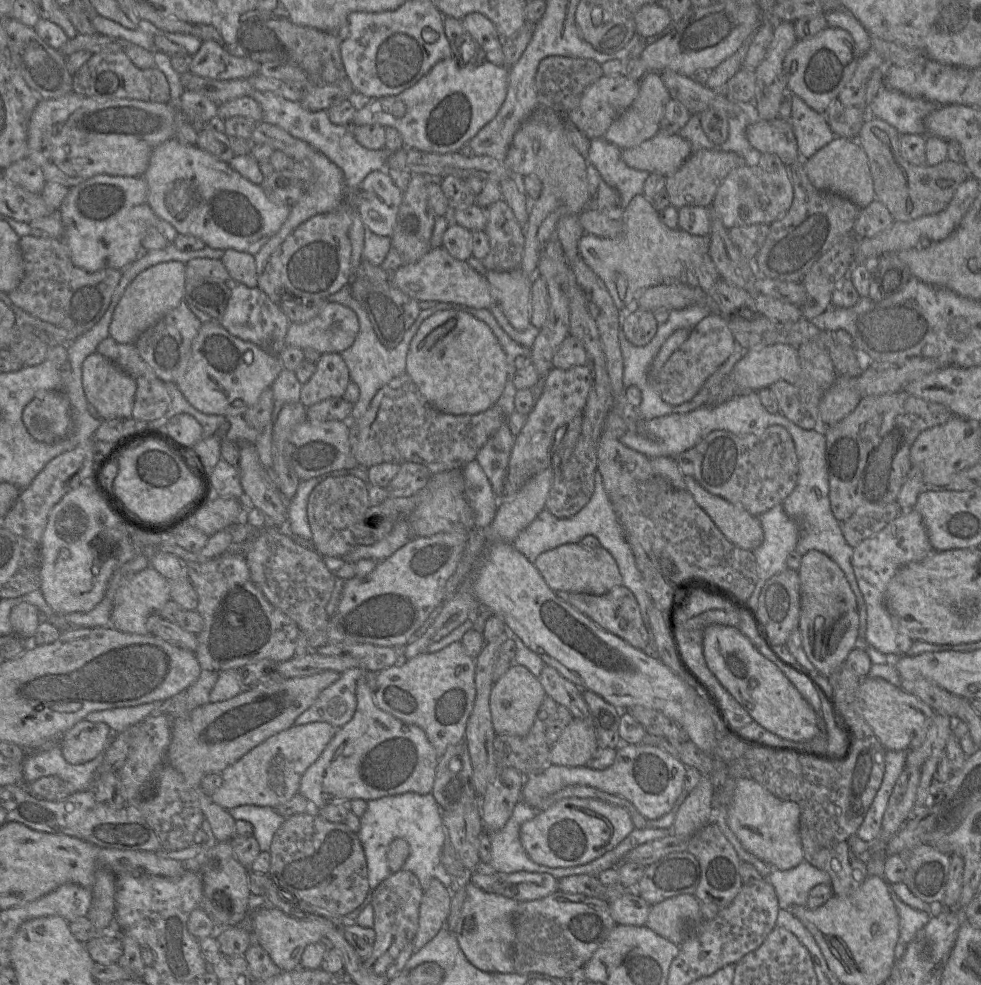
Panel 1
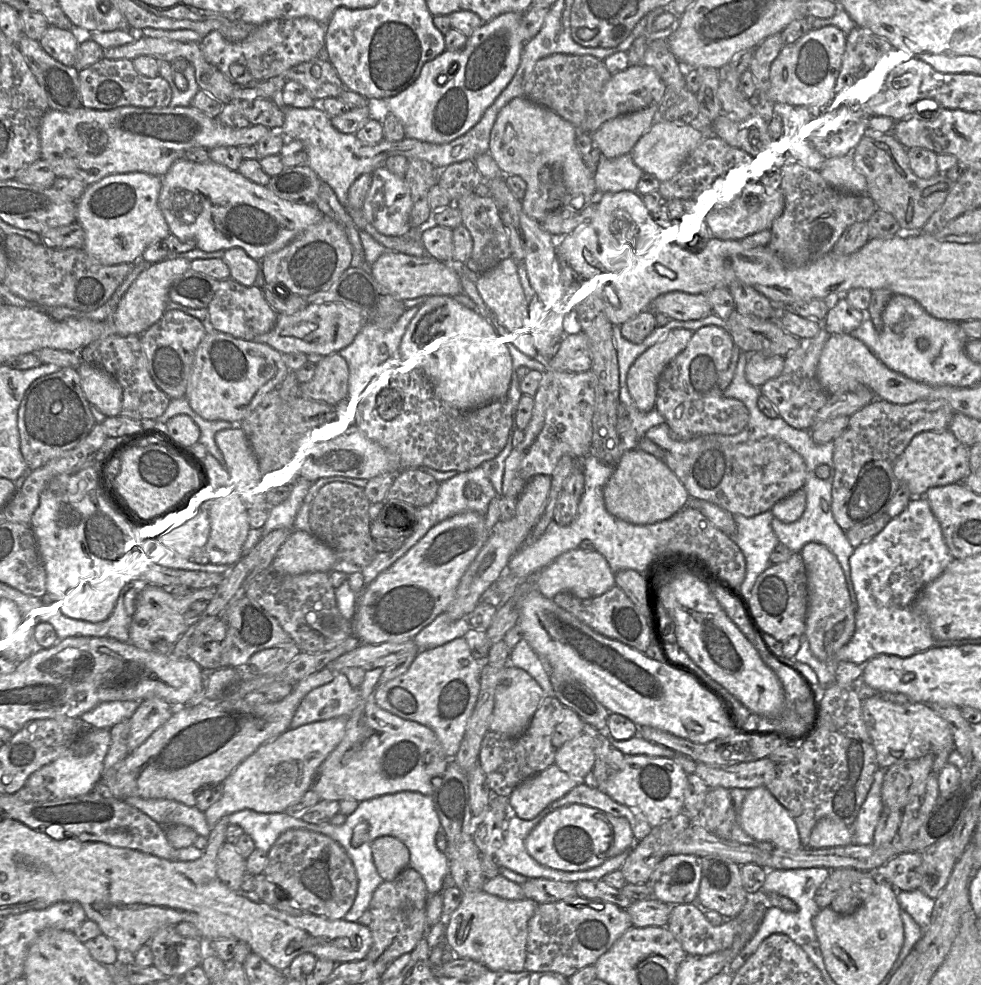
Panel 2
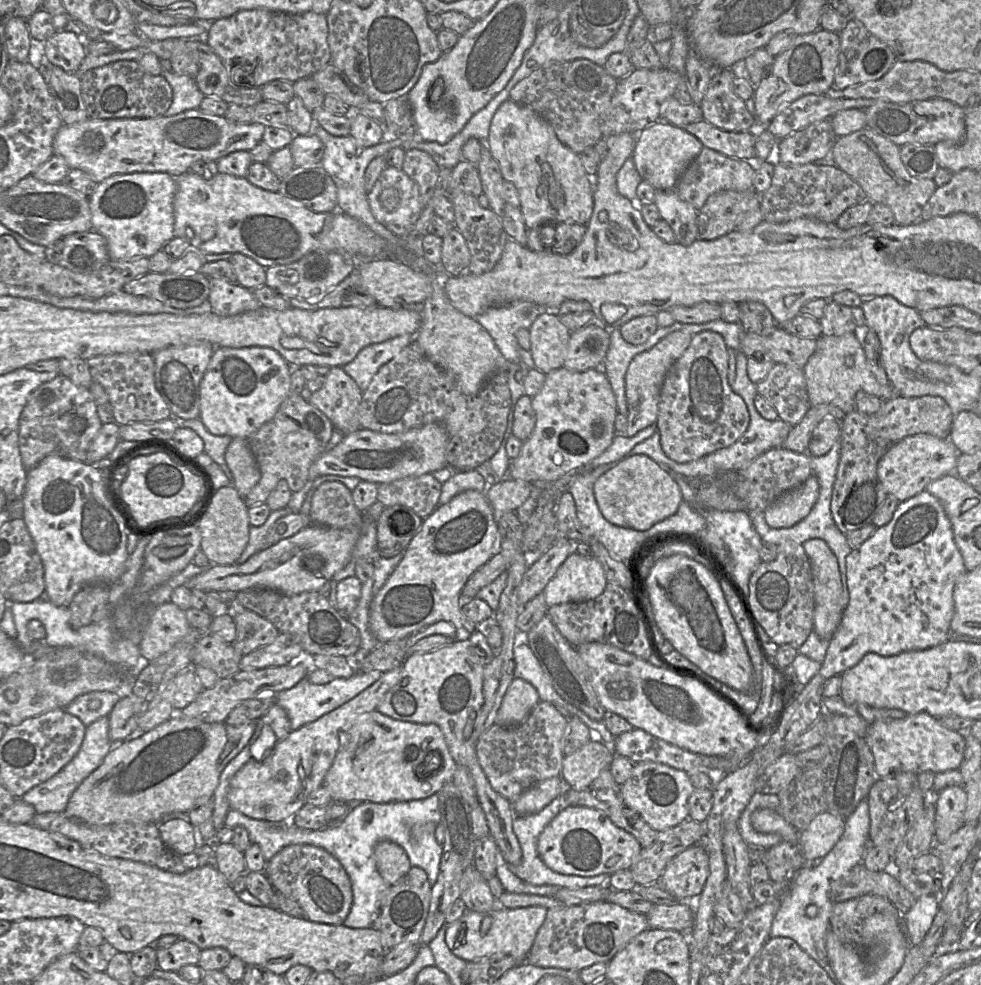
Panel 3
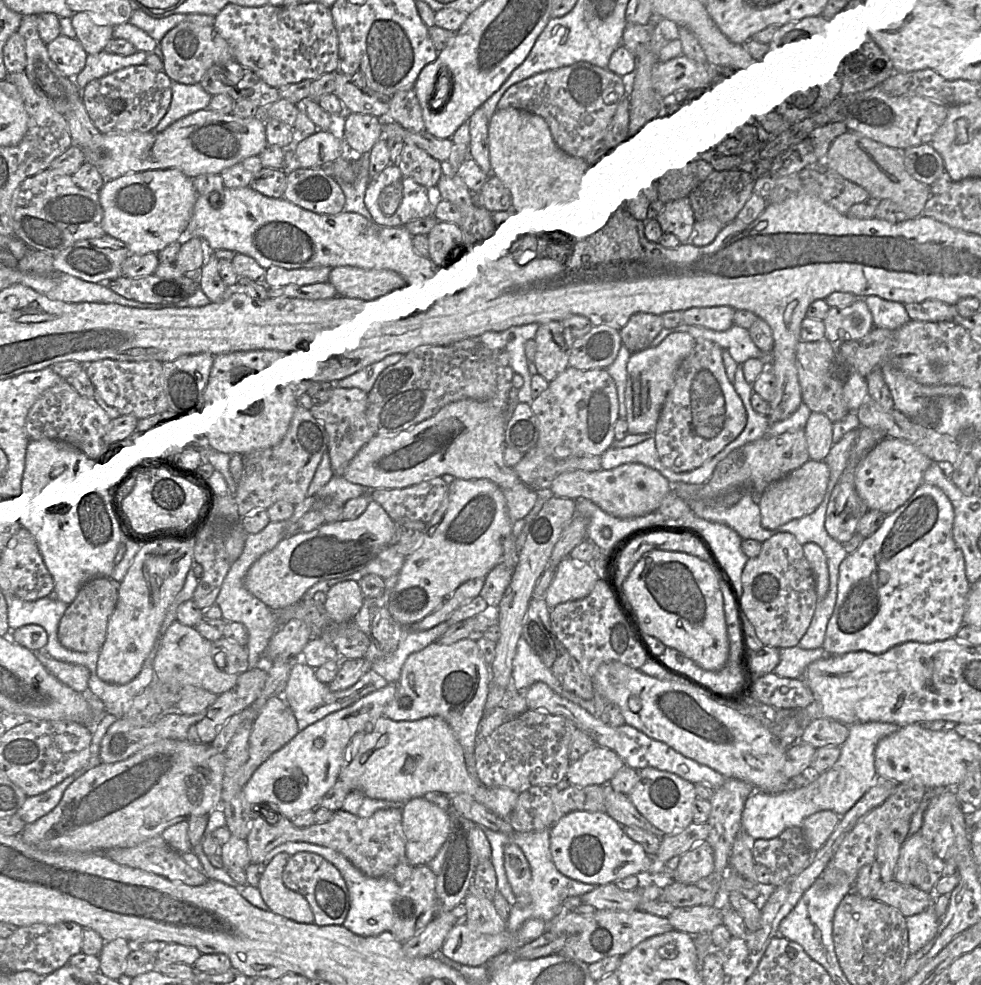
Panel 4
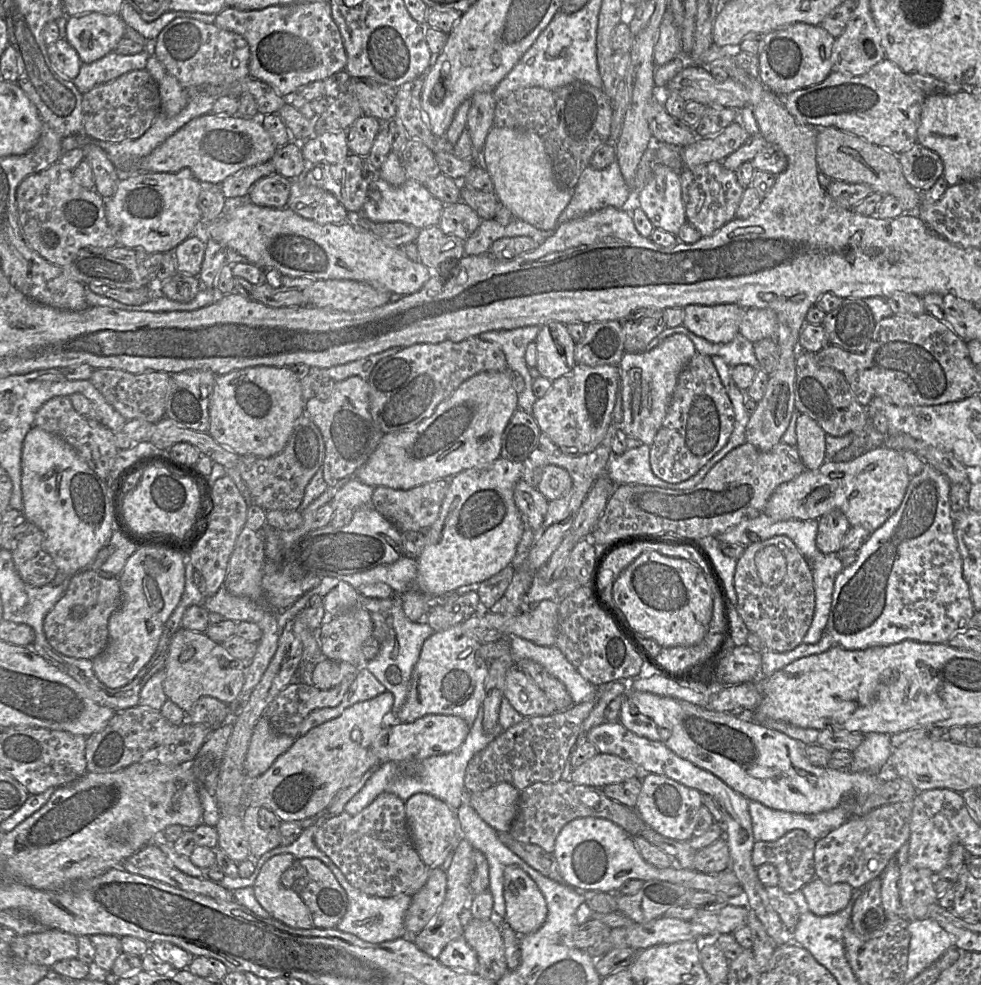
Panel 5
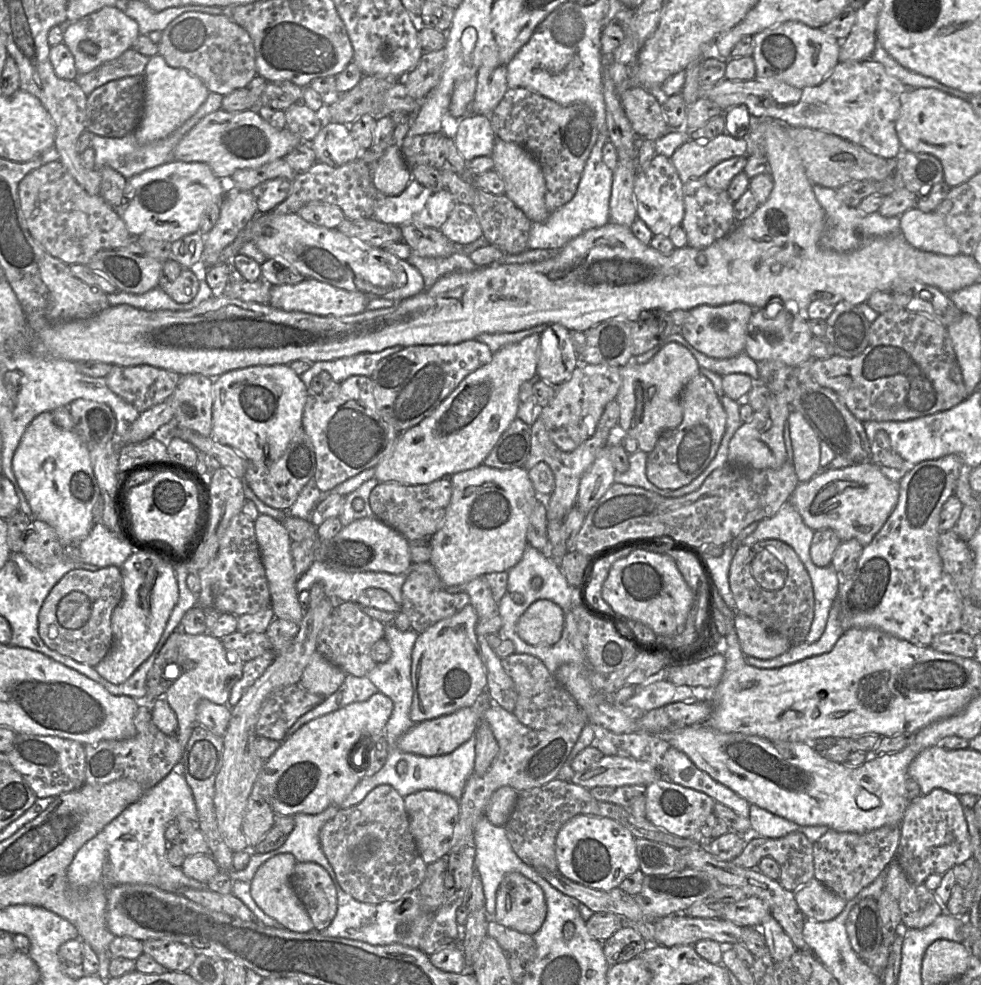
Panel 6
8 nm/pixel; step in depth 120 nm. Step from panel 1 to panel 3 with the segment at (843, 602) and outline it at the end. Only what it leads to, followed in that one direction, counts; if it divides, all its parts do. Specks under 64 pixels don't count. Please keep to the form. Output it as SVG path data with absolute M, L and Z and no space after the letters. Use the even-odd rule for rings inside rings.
M821 539L803 544L809 558L814 584L813 631L823 640L836 632L844 610L841 608L842 582L837 558Z

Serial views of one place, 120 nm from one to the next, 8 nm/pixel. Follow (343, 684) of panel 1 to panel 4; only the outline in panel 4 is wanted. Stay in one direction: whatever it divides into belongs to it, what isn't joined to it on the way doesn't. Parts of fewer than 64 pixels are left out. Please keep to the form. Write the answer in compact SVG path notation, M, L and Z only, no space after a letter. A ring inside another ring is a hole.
M302 660L292 663L290 675L282 697L291 708L299 731L323 719L327 715L348 707L362 697L387 685L387 681L373 670L367 671L353 686L342 691L331 691L328 684L321 683L315 676L315 669Z

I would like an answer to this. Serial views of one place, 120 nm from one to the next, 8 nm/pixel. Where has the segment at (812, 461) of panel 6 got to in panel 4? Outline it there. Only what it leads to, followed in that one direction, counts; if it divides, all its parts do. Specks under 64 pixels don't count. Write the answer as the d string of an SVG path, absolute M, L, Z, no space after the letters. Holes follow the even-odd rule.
M812 412L804 431L810 460L824 461L834 444L833 423L824 414Z

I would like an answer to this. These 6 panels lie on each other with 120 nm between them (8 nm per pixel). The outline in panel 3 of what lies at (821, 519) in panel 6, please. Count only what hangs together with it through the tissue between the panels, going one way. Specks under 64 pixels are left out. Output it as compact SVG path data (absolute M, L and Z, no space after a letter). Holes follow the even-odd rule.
M930 434L909 436L893 445L880 459L877 476L888 495L904 502L920 492L935 479L955 473L959 453L949 439L941 439ZM811 474L799 487L778 497L764 511L767 525L773 529L790 528L806 518L819 497L818 478Z

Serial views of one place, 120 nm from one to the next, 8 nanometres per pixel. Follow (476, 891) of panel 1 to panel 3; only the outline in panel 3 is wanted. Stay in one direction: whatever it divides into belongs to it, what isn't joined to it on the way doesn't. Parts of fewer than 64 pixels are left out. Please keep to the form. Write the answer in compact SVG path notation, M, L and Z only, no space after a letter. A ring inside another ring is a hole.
M498 905L498 908L485 914L466 908L458 920L447 924L445 942L452 954L466 962L486 958L493 954L507 954L524 962L546 914L547 909L541 906L512 909Z

